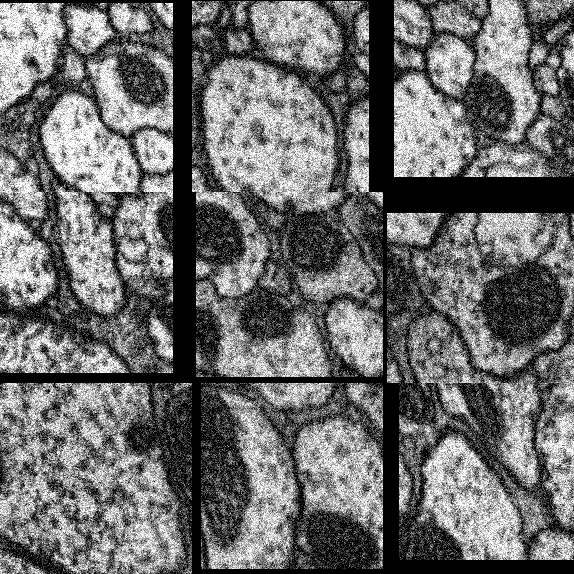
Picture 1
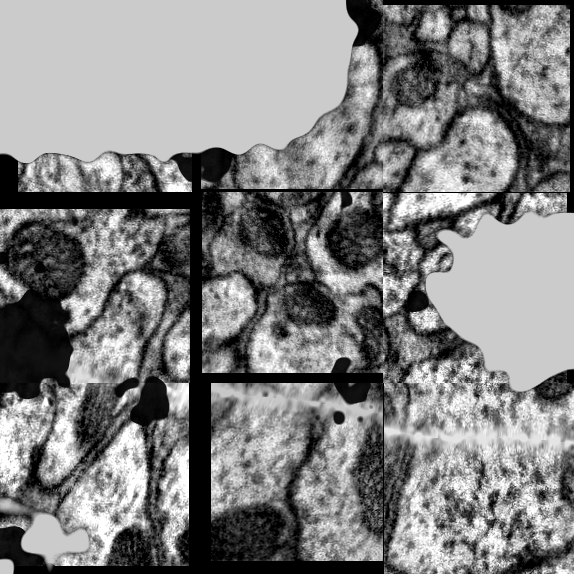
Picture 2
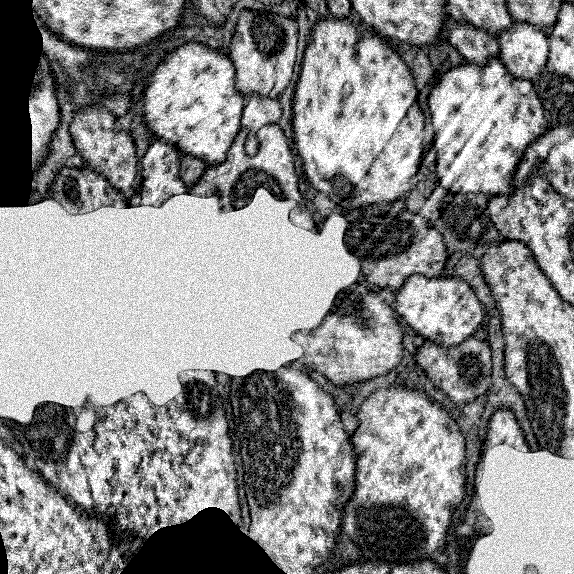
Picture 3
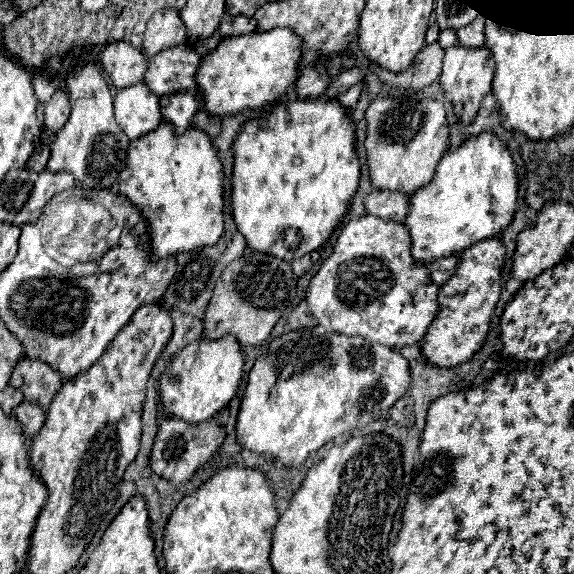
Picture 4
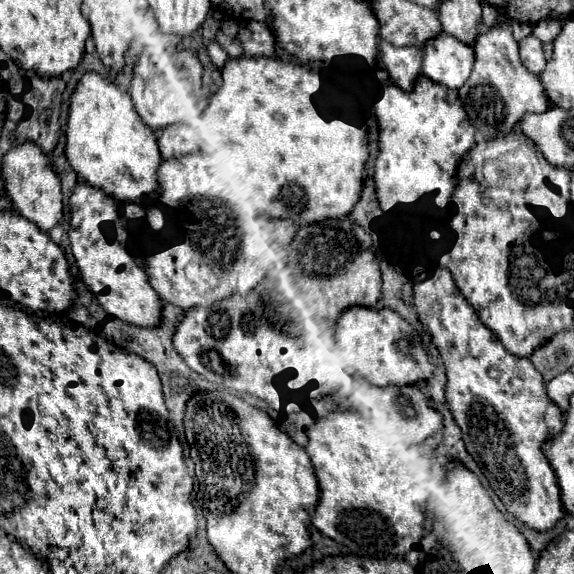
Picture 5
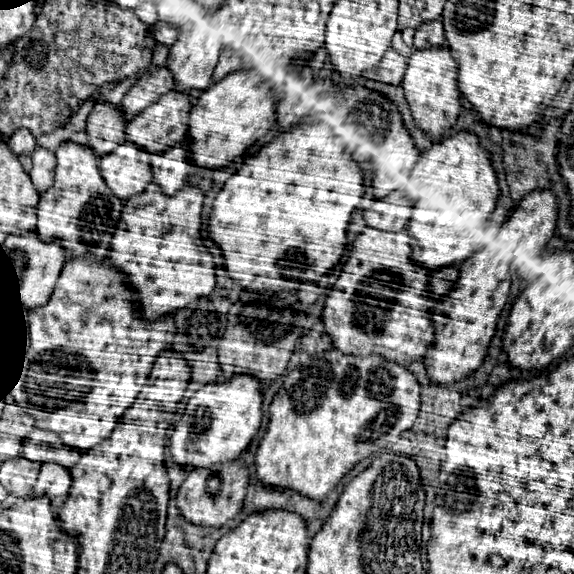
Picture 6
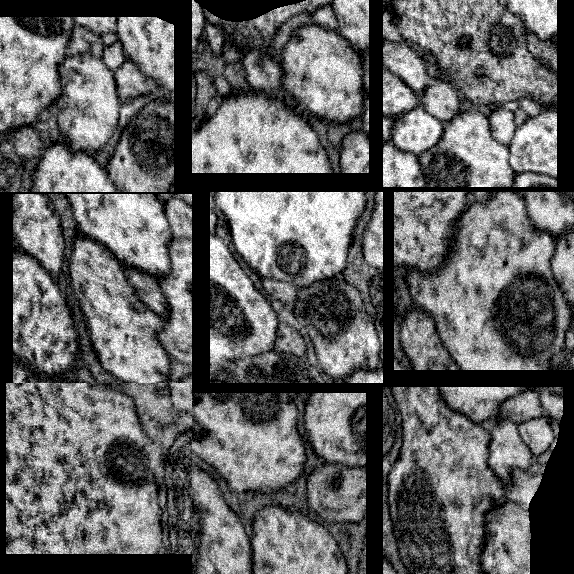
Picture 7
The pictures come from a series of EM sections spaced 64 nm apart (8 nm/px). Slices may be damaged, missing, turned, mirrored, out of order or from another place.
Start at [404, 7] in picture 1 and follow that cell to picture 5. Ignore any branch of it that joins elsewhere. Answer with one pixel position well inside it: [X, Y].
[402, 22]

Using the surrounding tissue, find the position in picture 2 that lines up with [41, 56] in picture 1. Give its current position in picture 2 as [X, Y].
[515, 75]

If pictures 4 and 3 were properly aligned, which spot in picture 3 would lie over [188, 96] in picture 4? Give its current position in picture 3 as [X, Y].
[468, 36]

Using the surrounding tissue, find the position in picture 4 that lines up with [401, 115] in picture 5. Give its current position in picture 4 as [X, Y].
[186, 162]

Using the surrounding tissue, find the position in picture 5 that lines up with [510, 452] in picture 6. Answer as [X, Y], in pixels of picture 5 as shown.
[100, 401]

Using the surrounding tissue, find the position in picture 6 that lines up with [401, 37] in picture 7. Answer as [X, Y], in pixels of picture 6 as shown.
[139, 69]

